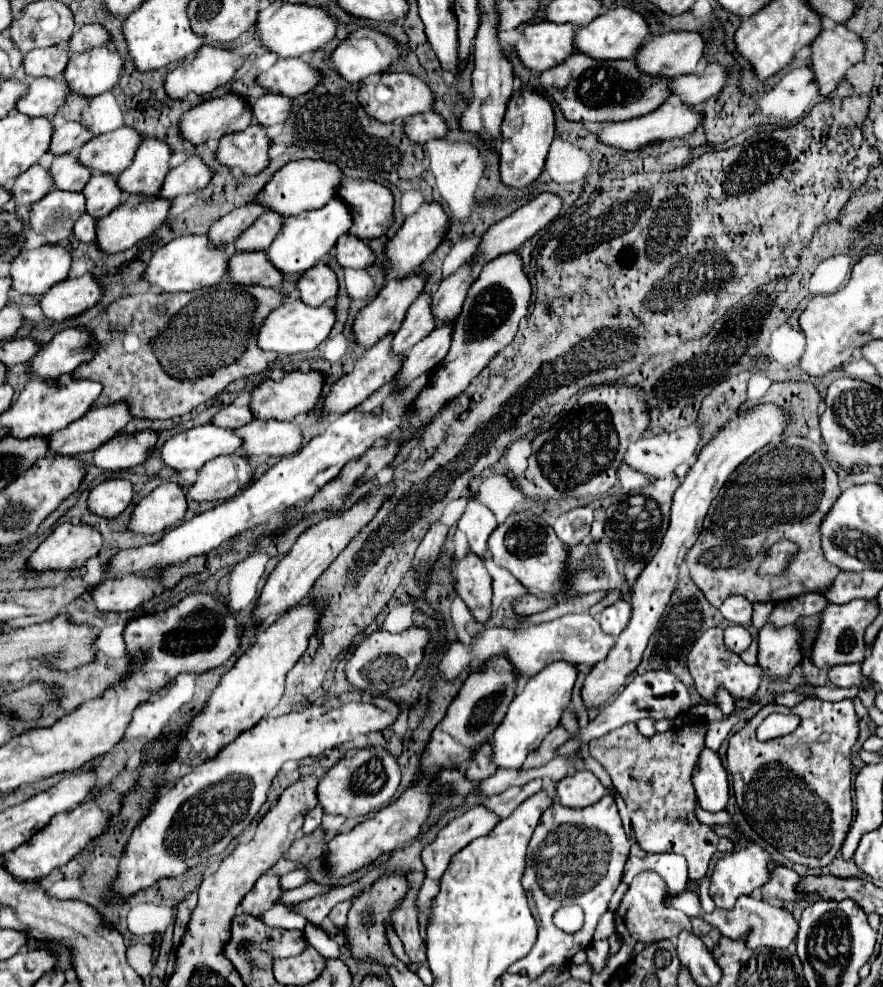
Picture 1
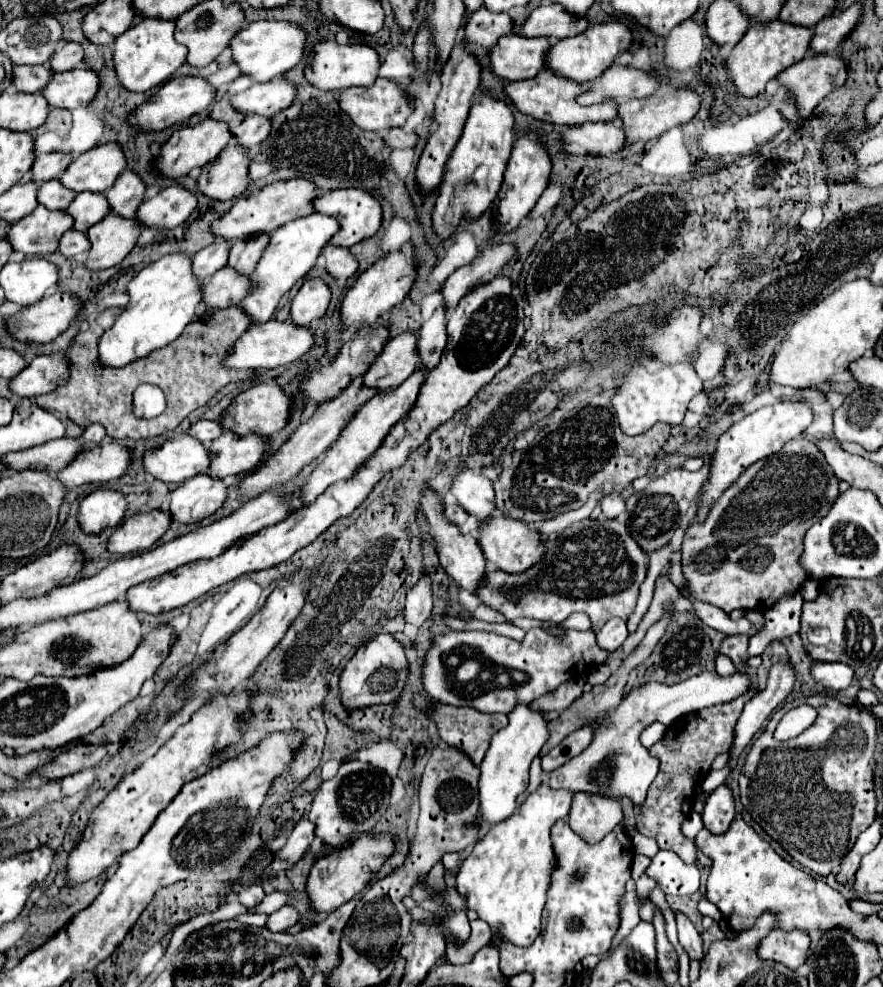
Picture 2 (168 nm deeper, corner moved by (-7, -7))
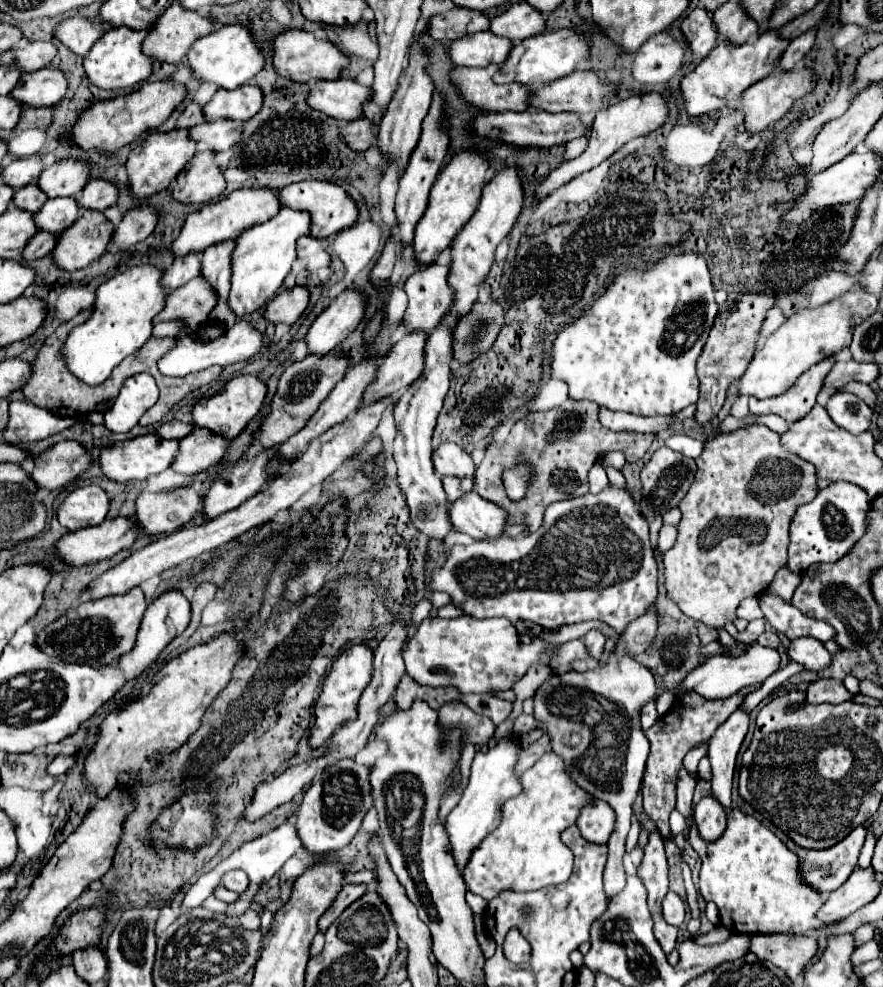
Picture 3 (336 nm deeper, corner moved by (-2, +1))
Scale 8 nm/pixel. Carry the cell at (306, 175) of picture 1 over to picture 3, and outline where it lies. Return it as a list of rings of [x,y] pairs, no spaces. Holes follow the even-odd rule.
[[[258,187],[258,189],[238,189],[234,193],[230,193],[228,197],[216,201],[216,203],[208,203],[204,205],[200,211],[194,211],[186,217],[186,223],[180,231],[180,237],[172,243],[172,253],[176,257],[198,251],[202,253],[206,247],[226,241],[226,239],[234,239],[238,237],[242,231],[268,221],[270,217],[278,215],[280,211],[280,203],[278,203],[278,195],[274,189],[270,187]]]

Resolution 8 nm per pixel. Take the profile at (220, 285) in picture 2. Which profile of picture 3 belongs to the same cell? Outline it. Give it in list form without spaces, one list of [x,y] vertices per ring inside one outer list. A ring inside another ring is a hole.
[[[198,275],[190,283],[174,289],[168,295],[166,307],[162,309],[162,313],[154,317],[154,323],[182,319],[190,329],[198,329],[208,321],[214,303],[218,303],[218,295],[214,295],[214,287],[210,287],[210,283],[206,283],[206,279]]]

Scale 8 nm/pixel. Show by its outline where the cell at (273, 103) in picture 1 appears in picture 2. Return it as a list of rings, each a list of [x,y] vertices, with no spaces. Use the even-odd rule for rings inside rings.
[[[247,115],[241,125],[231,127],[231,133],[241,147],[249,149],[267,139],[269,127],[269,119],[259,119],[259,115]]]

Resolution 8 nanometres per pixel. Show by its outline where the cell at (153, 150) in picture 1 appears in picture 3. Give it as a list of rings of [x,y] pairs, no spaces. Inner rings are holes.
[[[90,179],[82,189],[82,193],[78,195],[78,203],[86,209],[104,211],[118,201],[118,193],[120,189],[116,183],[106,179]]]

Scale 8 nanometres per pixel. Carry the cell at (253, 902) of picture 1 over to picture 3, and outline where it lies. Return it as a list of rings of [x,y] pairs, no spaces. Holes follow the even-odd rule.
[[[230,871],[222,877],[222,885],[230,891],[236,891],[236,893],[246,891],[246,883],[248,883],[248,879],[246,879],[244,871]]]

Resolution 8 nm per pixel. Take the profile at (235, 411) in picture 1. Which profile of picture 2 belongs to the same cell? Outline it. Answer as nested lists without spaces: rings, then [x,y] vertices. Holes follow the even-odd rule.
[[[195,421],[189,425],[189,429],[185,433],[207,445],[207,443],[211,443],[211,439],[217,439],[223,433],[223,429],[219,427],[217,421]]]

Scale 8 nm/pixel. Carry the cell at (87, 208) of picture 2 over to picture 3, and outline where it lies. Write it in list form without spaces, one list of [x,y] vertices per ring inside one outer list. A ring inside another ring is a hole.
[[[54,197],[44,203],[40,213],[36,215],[36,225],[42,231],[62,233],[80,217],[82,207],[76,197]]]

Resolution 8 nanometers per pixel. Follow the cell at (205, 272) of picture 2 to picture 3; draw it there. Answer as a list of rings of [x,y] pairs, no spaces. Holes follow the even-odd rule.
[[[198,253],[176,257],[172,267],[164,271],[164,287],[168,291],[174,291],[176,287],[182,287],[190,279],[194,279],[198,275],[198,263],[202,263],[202,255]]]

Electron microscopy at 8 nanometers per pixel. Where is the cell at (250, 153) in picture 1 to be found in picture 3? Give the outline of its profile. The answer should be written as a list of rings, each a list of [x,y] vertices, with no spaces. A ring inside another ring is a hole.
[[[202,151],[186,163],[172,187],[174,199],[182,203],[208,203],[224,193],[224,171],[216,165],[214,157],[214,151]]]

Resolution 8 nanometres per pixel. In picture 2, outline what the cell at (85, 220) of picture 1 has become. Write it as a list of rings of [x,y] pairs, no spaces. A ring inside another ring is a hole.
[[[69,229],[69,231],[63,233],[57,251],[59,251],[61,255],[65,255],[65,257],[83,255],[83,253],[87,253],[87,247],[89,247],[89,243],[87,243],[85,237],[87,237],[85,233],[81,233],[81,231],[71,231],[71,229]]]

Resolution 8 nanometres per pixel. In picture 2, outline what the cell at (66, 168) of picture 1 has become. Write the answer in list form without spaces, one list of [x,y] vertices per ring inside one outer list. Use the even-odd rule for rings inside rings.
[[[47,181],[43,185],[39,185],[37,189],[37,201],[39,205],[51,209],[51,211],[63,211],[67,207],[67,203],[71,203],[75,195],[71,195],[71,191],[67,191],[65,187],[59,187],[59,181]]]

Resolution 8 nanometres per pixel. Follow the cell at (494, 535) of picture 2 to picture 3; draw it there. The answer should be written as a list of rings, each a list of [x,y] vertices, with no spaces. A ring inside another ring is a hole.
[[[468,493],[450,503],[450,521],[456,531],[468,533],[472,539],[500,539],[504,537],[506,511],[482,499],[478,493]]]

